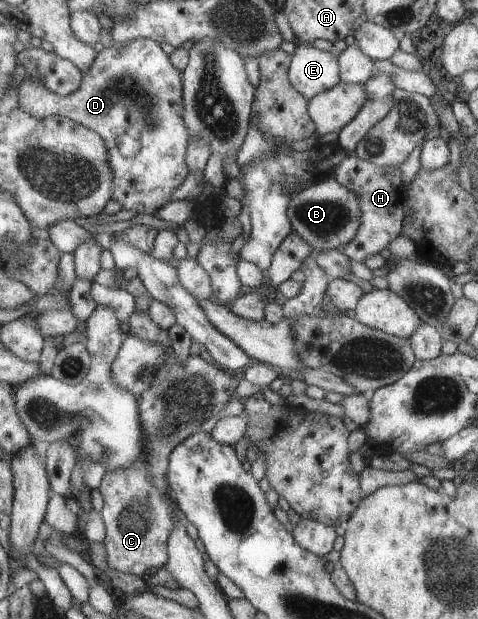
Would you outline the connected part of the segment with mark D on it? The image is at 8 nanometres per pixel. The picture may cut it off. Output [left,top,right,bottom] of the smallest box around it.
[18,38,190,215]

